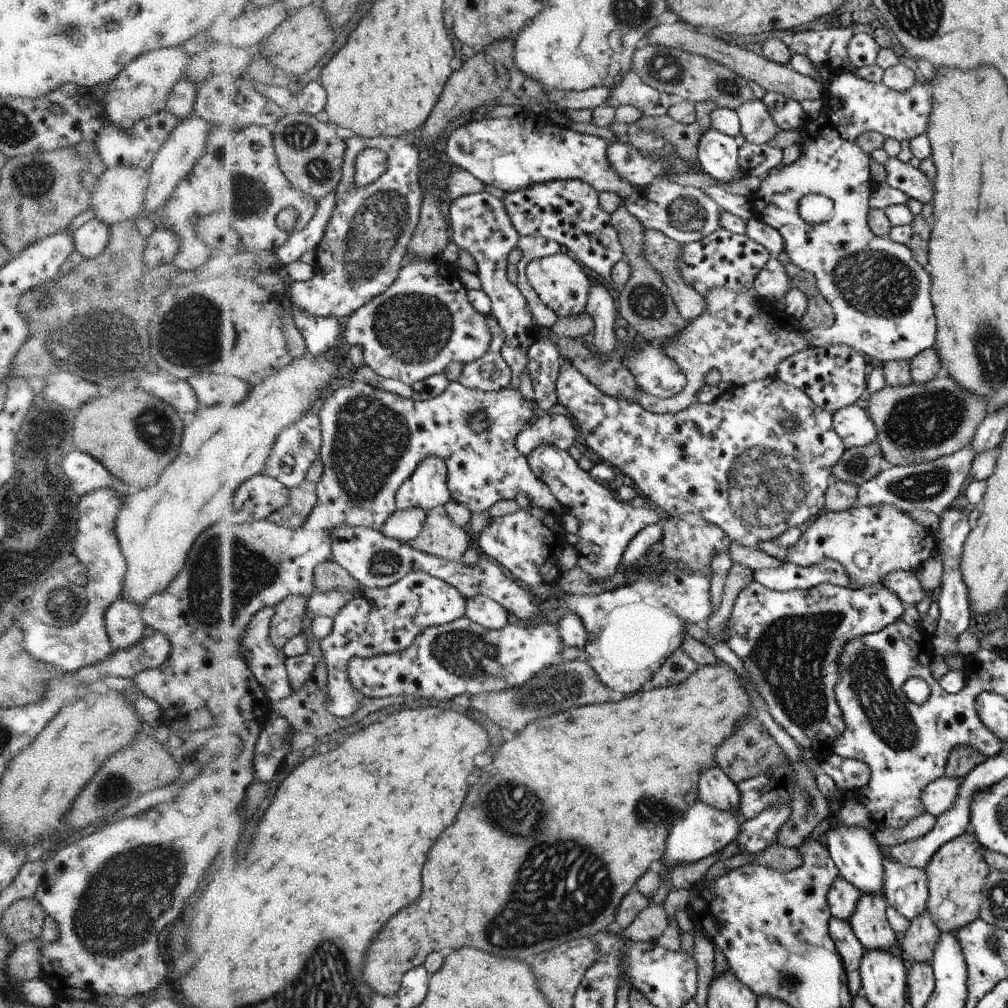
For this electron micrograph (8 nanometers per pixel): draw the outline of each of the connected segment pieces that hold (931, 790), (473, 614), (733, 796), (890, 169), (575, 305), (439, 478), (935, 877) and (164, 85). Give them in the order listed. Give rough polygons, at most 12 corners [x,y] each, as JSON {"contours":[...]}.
{"contours":[[[942,777],[922,792],[926,812],[948,812],[964,777]],[[484,595],[467,598],[467,616],[486,630],[500,630],[508,614]],[[716,766],[702,772],[699,798],[739,812],[741,792]],[[887,157],[885,183],[922,204],[933,184],[919,168]],[[569,252],[541,255],[526,274],[540,300],[585,312],[591,275]],[[422,462],[397,496],[398,508],[432,512],[453,502],[448,462]],[[971,829],[924,869],[940,932],[980,916],[991,868]],[[190,54],[134,58],[103,84],[106,121],[128,130],[165,110]]]}

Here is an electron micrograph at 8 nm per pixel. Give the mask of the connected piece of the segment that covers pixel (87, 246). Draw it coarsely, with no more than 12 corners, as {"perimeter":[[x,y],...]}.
{"perimeter":[[98,218],[74,231],[74,248],[84,259],[100,256],[110,227]]}

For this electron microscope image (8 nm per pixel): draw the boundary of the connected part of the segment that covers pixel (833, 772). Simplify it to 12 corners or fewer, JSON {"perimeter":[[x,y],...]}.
{"perimeter":[[836,753],[819,764],[840,792],[866,788],[870,767]]}

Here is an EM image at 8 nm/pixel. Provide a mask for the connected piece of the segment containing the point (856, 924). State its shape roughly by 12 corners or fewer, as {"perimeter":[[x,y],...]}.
{"perimeter":[[861,894],[848,918],[865,950],[899,946],[882,894]]}

